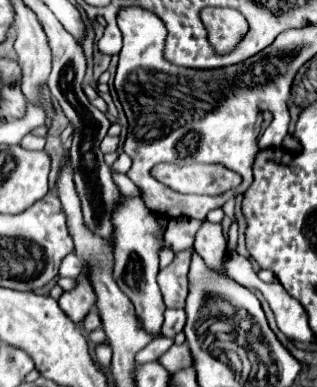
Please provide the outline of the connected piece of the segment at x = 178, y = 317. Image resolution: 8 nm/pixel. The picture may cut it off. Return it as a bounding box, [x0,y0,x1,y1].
[162,310,186,338]

